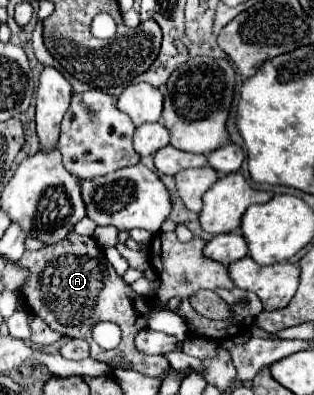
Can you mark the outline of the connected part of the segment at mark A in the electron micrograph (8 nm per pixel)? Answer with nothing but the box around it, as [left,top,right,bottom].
[18,236,180,376]

